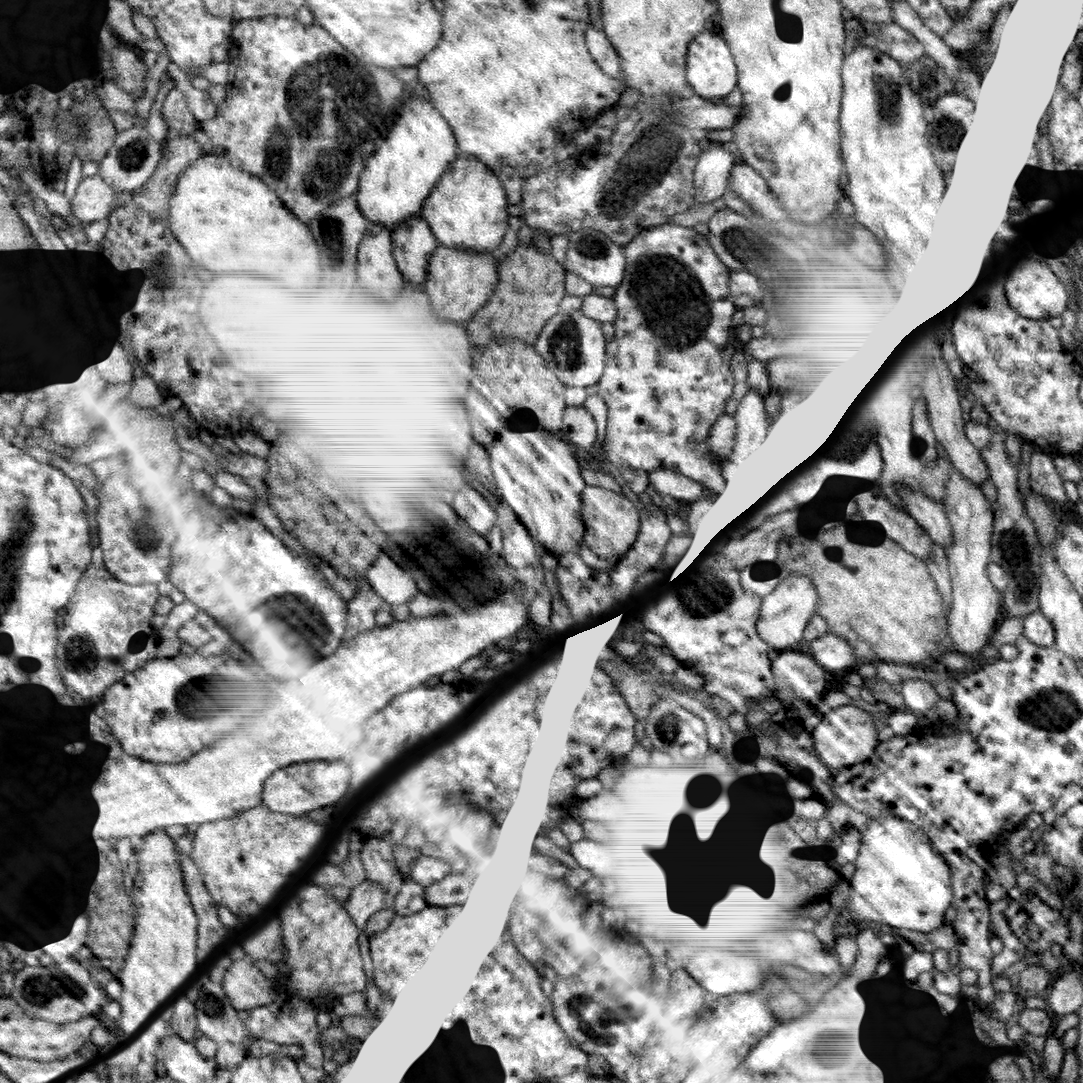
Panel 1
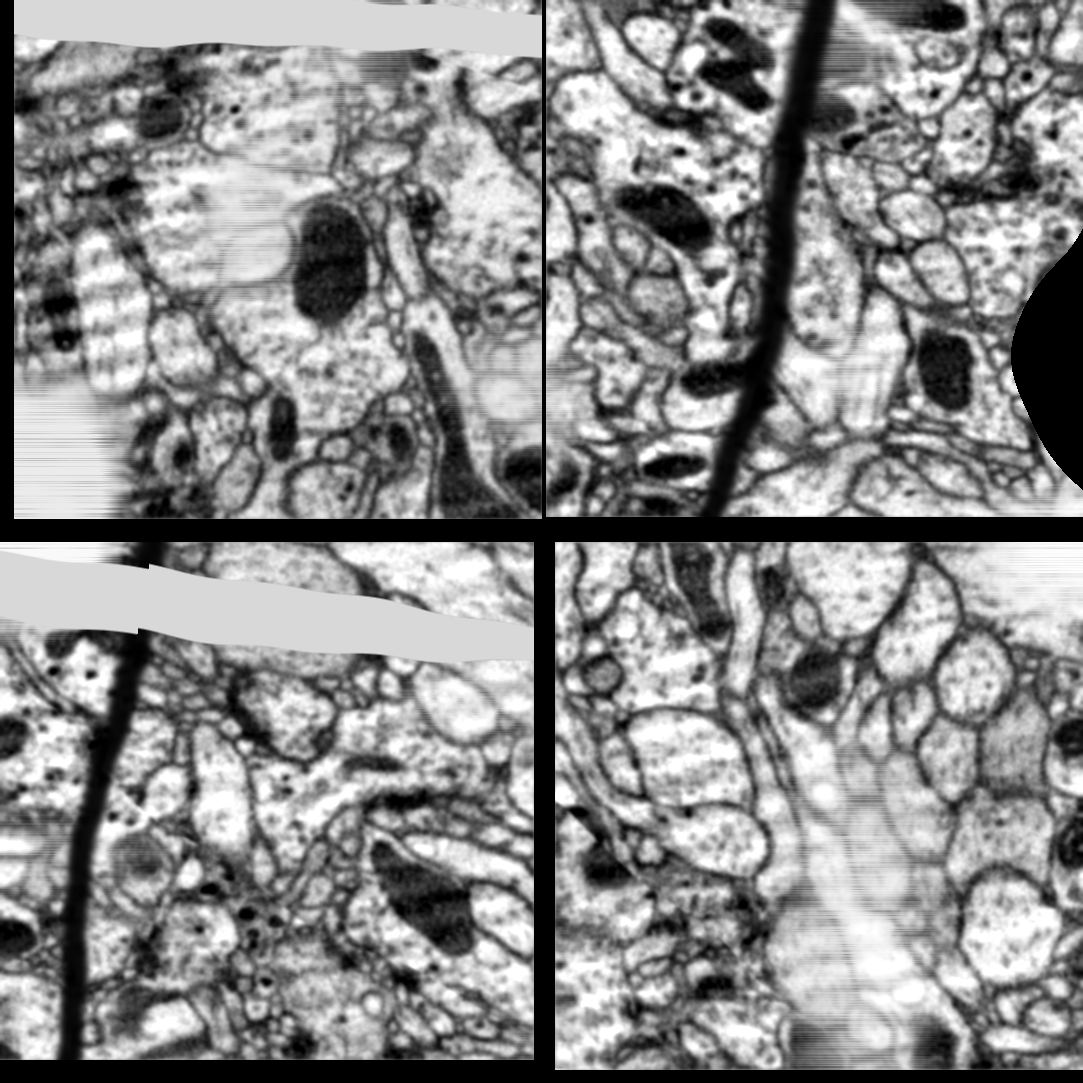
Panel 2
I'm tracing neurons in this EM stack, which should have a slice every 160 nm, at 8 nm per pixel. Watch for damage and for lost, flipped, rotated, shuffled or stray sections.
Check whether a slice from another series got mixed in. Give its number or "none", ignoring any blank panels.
none

